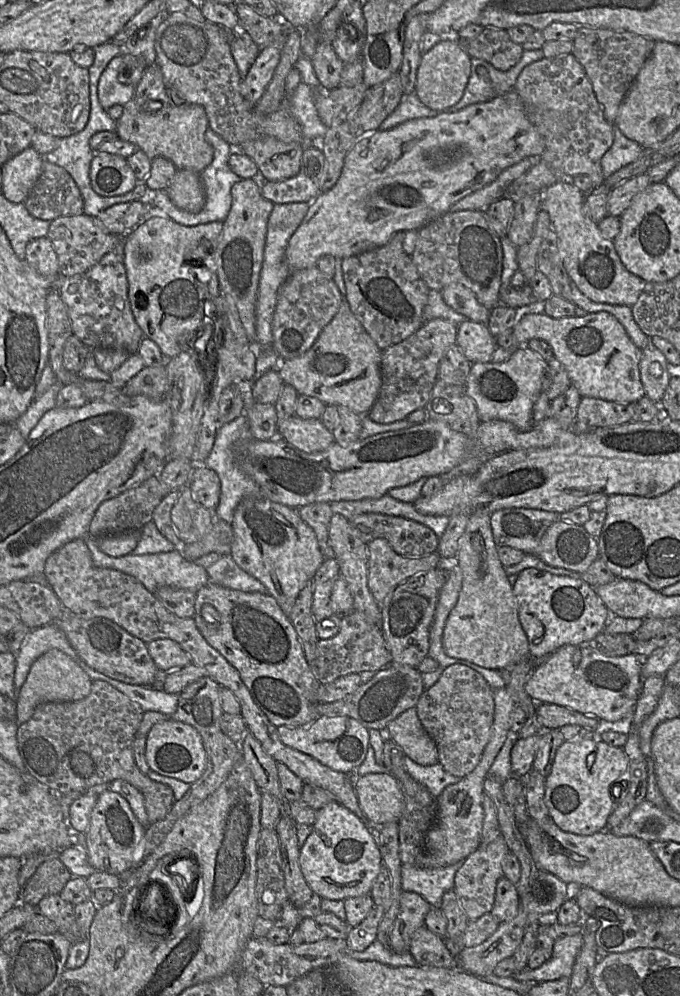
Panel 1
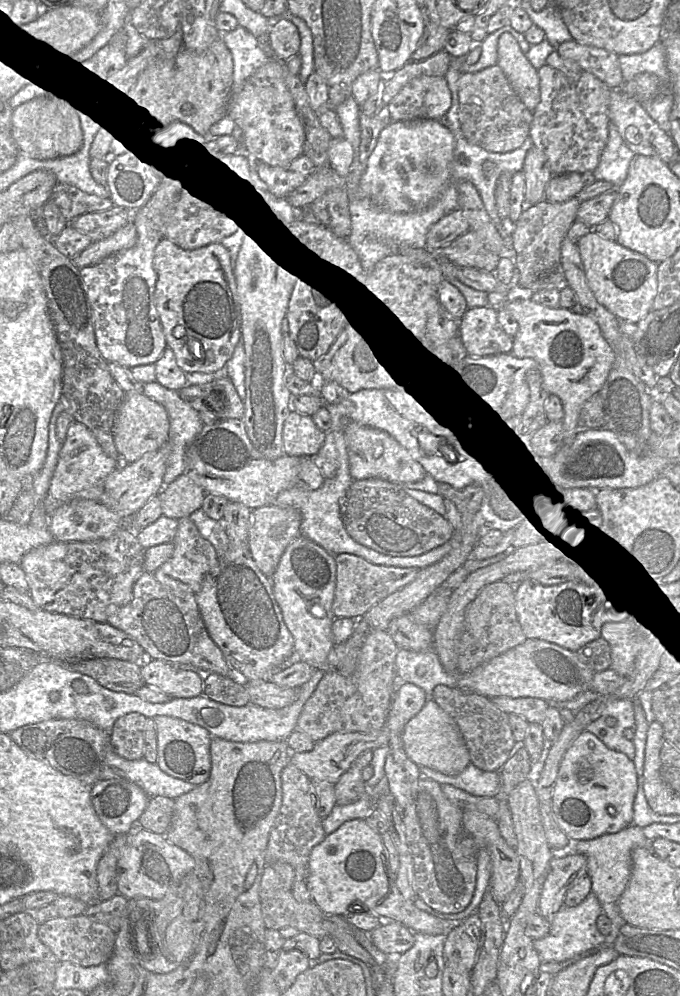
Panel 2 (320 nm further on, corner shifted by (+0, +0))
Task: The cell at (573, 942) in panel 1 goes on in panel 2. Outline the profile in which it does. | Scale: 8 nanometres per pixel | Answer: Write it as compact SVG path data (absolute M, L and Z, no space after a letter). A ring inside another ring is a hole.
M591 892L577 906L563 906L549 919L549 933L540 939L533 940L533 945L538 953L540 962L561 962L586 952L594 952L601 949L605 936L596 927L596 919L602 914L602 906L597 897Z

